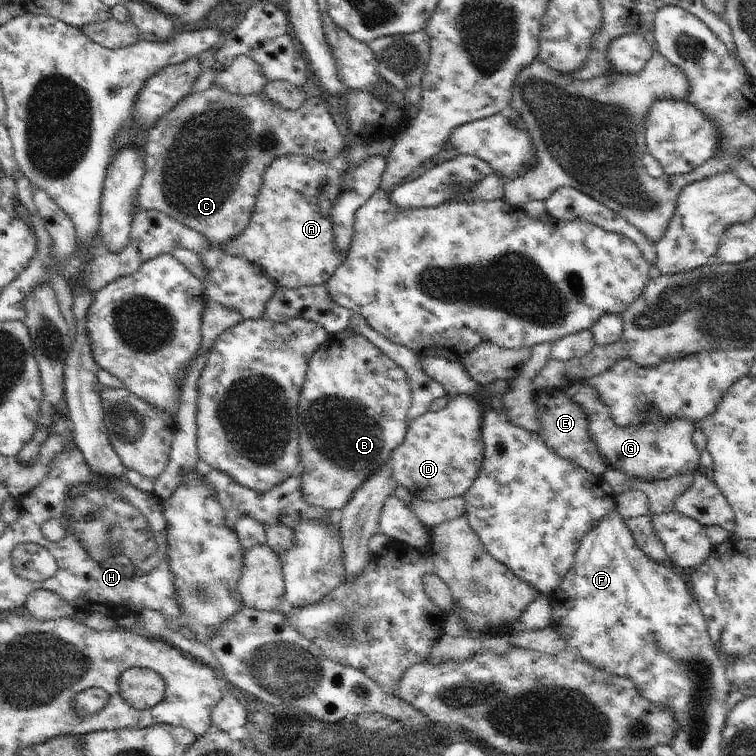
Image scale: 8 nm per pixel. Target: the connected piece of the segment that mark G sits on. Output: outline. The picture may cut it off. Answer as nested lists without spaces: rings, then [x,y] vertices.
[[[572,383],[567,385],[563,392],[587,413],[587,430],[598,452],[603,456],[606,468],[615,468],[628,477],[647,483],[686,473],[694,473],[695,476],[701,454],[693,439],[696,428],[690,419],[678,417],[665,421],[658,415],[644,423],[643,427],[620,426],[613,422],[609,406],[599,399],[599,394],[592,387]]]

